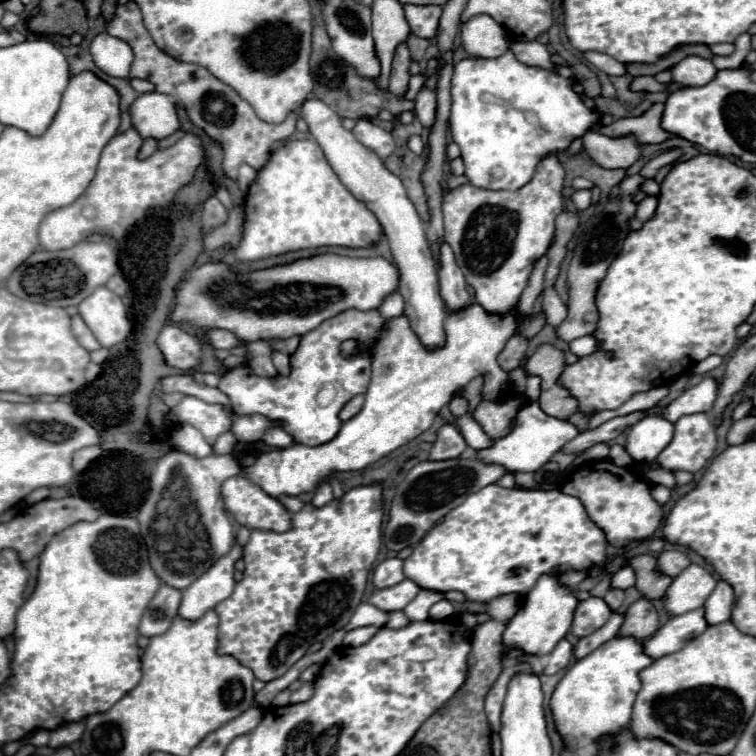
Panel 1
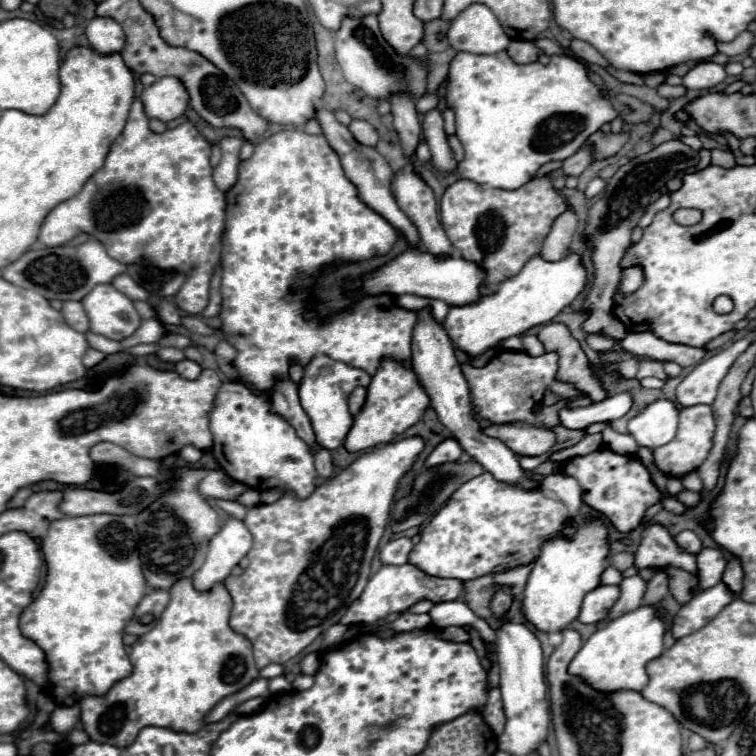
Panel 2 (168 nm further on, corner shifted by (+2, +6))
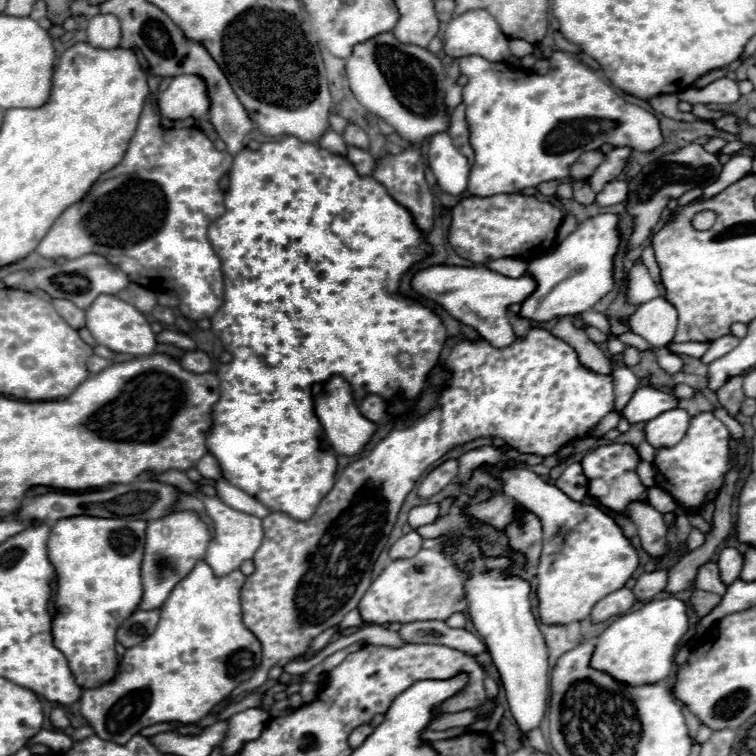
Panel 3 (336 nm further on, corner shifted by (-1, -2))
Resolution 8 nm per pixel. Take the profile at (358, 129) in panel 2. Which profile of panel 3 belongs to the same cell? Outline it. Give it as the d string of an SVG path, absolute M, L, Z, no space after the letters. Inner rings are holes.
M348 125L346 131L342 133L346 145L354 145L354 147L360 147L360 149L368 149L370 147L370 139L368 135L358 127L358 125Z

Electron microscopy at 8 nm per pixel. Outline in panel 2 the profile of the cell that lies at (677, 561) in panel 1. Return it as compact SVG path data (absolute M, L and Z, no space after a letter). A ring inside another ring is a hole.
M681 531L679 535L675 535L675 541L689 553L699 553L703 549L701 539L693 531Z

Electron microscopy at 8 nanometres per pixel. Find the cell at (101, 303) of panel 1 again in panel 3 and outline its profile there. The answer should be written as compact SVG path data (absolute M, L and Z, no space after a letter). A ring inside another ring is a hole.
M100 295L100 299L96 299L96 303L92 303L92 307L88 307L86 315L88 315L86 327L100 345L106 345L108 349L112 349L116 353L126 353L126 355L152 355L154 353L156 339L150 329L150 323L136 307L122 301L120 297Z

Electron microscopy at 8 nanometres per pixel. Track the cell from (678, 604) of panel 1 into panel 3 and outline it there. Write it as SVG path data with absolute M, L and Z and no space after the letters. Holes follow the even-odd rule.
M732 547L722 549L722 553L718 557L718 569L720 569L720 581L724 585L728 585L728 583L738 579L740 567L742 567L742 555Z

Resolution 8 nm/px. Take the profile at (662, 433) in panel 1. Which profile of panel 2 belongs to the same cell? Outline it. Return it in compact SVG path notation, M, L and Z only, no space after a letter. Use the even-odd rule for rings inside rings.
M661 399L645 407L629 421L629 433L643 447L655 449L669 443L677 433L679 409L673 401Z

